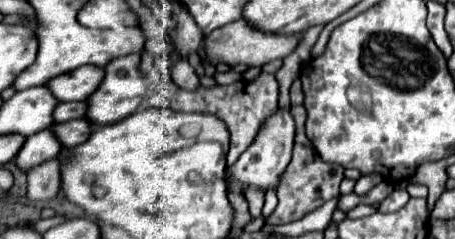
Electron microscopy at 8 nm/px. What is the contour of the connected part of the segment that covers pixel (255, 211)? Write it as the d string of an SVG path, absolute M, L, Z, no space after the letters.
M247 188L245 190L245 198L249 202L249 212L251 212L251 220L261 216L261 208L263 208L263 192L257 188Z

